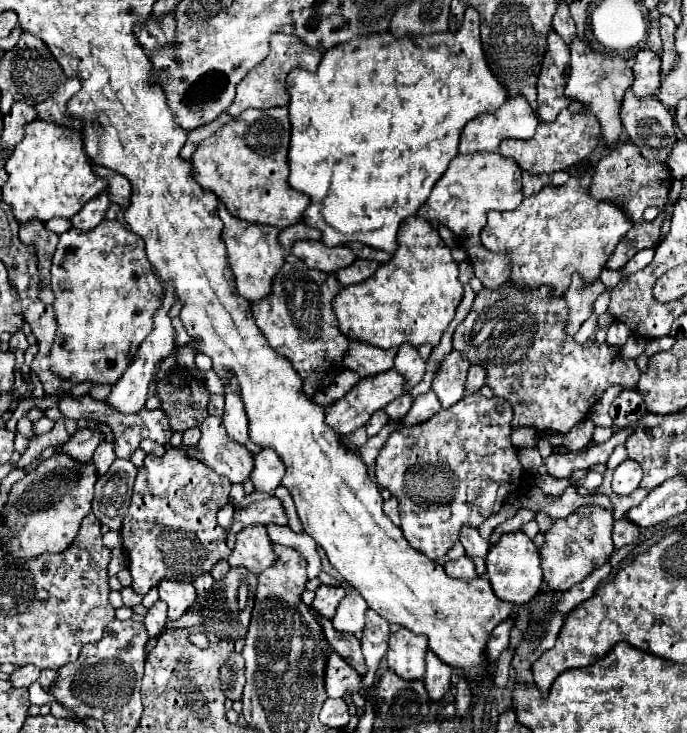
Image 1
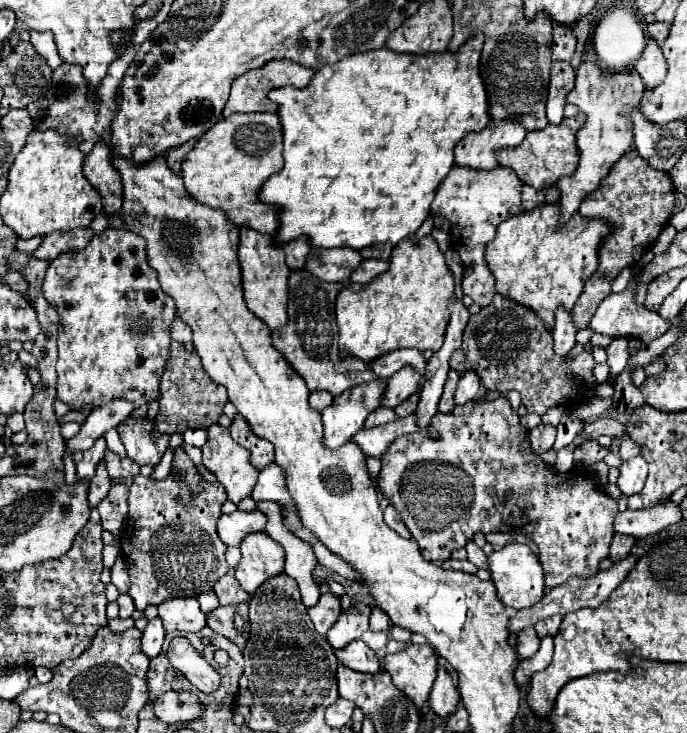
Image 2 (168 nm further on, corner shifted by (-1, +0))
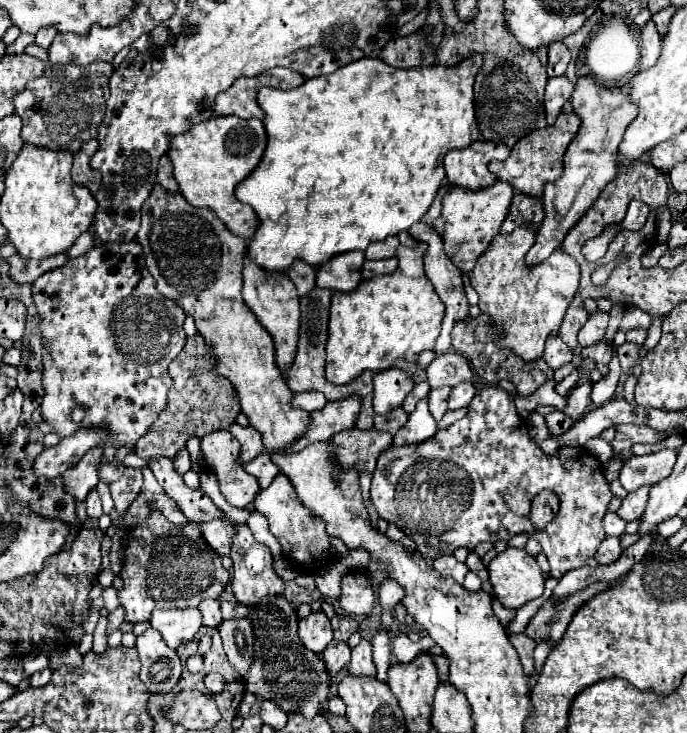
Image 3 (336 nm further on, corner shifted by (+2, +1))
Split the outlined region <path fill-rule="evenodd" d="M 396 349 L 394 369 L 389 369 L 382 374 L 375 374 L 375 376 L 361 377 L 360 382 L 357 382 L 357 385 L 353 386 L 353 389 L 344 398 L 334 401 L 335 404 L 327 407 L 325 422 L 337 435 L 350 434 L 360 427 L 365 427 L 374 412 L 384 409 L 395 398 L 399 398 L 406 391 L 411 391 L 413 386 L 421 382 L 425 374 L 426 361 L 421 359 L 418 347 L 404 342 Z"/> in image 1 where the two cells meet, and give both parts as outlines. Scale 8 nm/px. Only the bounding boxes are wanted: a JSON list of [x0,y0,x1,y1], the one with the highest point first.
[[394,342,426,391],[325,369,405,435]]

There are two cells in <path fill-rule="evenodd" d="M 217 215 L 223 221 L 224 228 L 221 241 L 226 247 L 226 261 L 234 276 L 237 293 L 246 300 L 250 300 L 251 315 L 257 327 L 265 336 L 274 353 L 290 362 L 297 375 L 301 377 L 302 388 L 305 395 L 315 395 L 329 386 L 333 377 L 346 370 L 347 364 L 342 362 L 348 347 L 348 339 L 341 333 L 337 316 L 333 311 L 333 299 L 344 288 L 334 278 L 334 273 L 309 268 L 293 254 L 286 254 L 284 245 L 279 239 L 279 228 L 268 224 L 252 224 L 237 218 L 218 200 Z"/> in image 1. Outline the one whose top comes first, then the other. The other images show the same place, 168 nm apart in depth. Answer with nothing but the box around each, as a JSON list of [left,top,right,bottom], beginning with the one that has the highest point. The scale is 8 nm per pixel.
[[217,200,286,302],[250,254,348,395]]

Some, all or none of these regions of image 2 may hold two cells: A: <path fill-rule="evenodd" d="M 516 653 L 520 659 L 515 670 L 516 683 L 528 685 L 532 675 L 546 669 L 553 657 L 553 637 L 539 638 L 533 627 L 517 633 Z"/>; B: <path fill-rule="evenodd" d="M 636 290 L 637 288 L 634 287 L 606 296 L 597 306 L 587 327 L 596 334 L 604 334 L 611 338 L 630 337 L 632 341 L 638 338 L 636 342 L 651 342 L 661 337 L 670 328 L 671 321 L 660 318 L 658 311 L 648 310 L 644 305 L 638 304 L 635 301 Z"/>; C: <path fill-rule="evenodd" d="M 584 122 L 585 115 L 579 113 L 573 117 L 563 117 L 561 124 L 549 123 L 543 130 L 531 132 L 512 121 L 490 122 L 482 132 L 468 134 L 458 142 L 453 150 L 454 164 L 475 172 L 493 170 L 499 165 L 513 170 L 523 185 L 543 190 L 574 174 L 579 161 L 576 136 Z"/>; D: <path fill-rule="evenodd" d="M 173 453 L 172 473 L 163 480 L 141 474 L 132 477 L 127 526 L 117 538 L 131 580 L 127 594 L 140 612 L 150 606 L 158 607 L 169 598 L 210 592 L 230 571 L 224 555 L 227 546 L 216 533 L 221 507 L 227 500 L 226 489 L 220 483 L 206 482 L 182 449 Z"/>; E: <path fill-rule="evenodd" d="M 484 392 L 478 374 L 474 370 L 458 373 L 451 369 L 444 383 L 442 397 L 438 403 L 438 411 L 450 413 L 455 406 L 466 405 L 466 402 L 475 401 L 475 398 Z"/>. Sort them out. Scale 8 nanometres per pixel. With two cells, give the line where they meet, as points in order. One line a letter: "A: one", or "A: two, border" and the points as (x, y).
A: two, border (541, 639), (535, 653), (520, 660)
B: one
C: two, border (527, 132), (519, 145), (512, 148), (499, 149), (494, 154), (497, 164)
D: one
E: two, border (461, 373), (453, 395), (455, 405)

